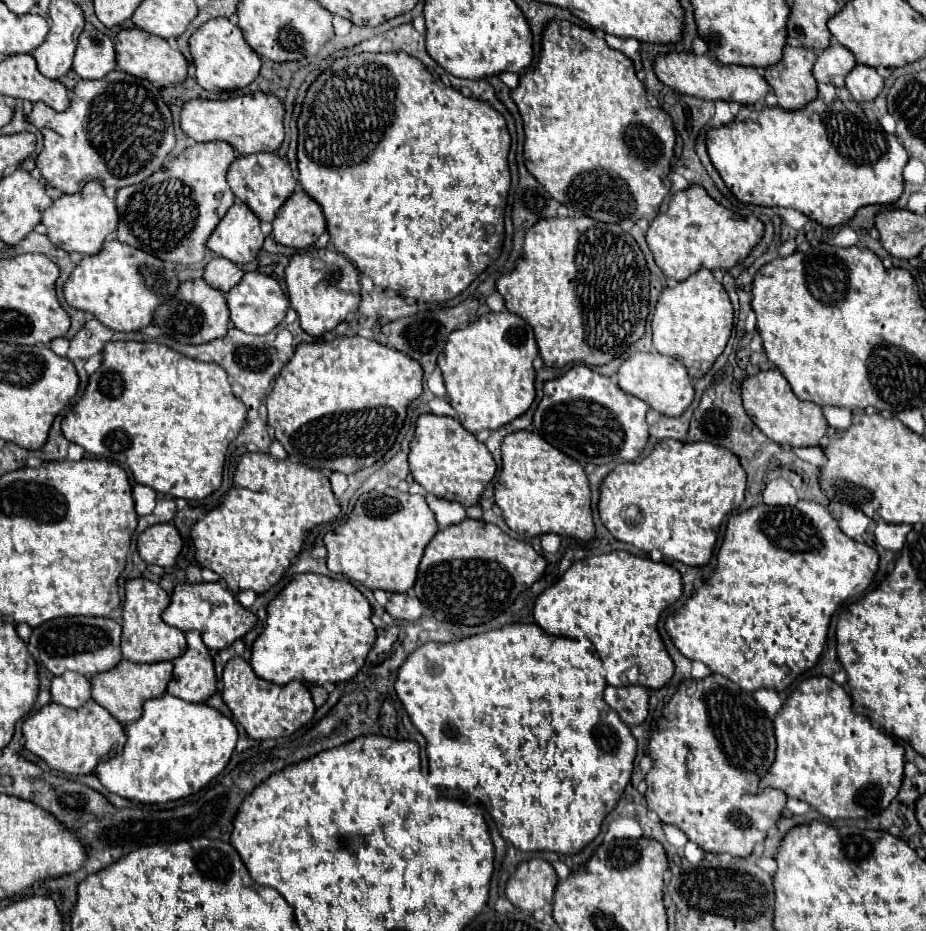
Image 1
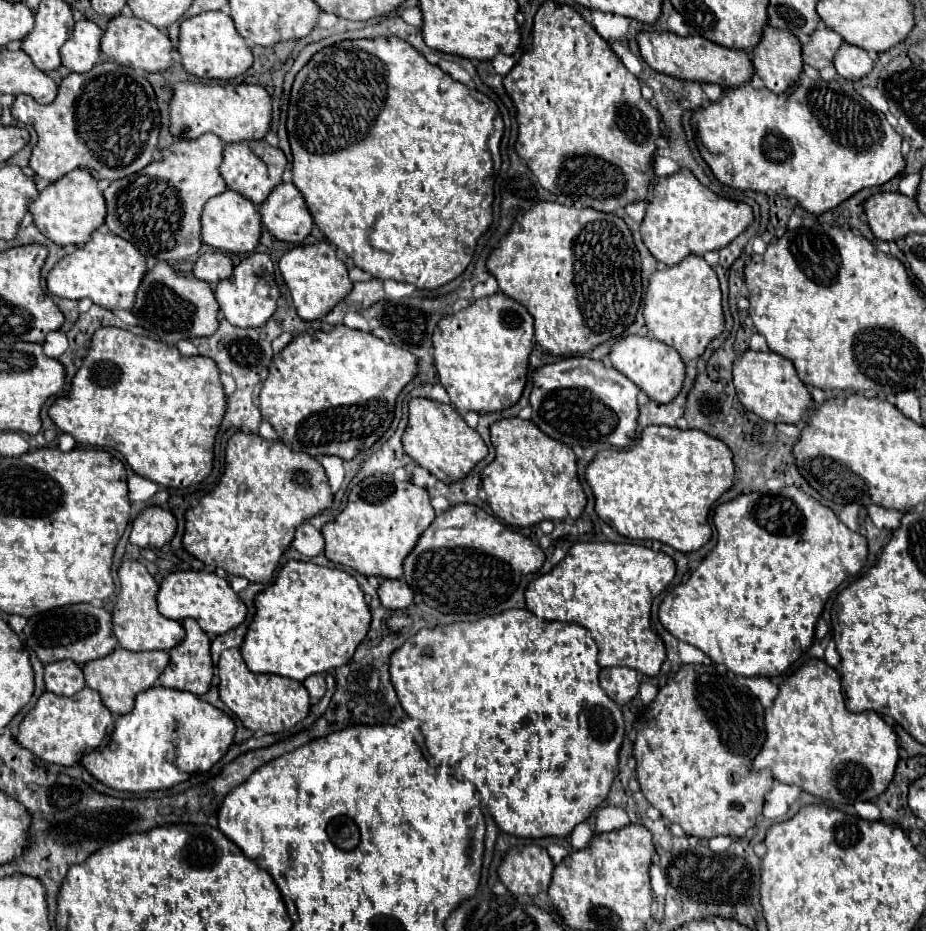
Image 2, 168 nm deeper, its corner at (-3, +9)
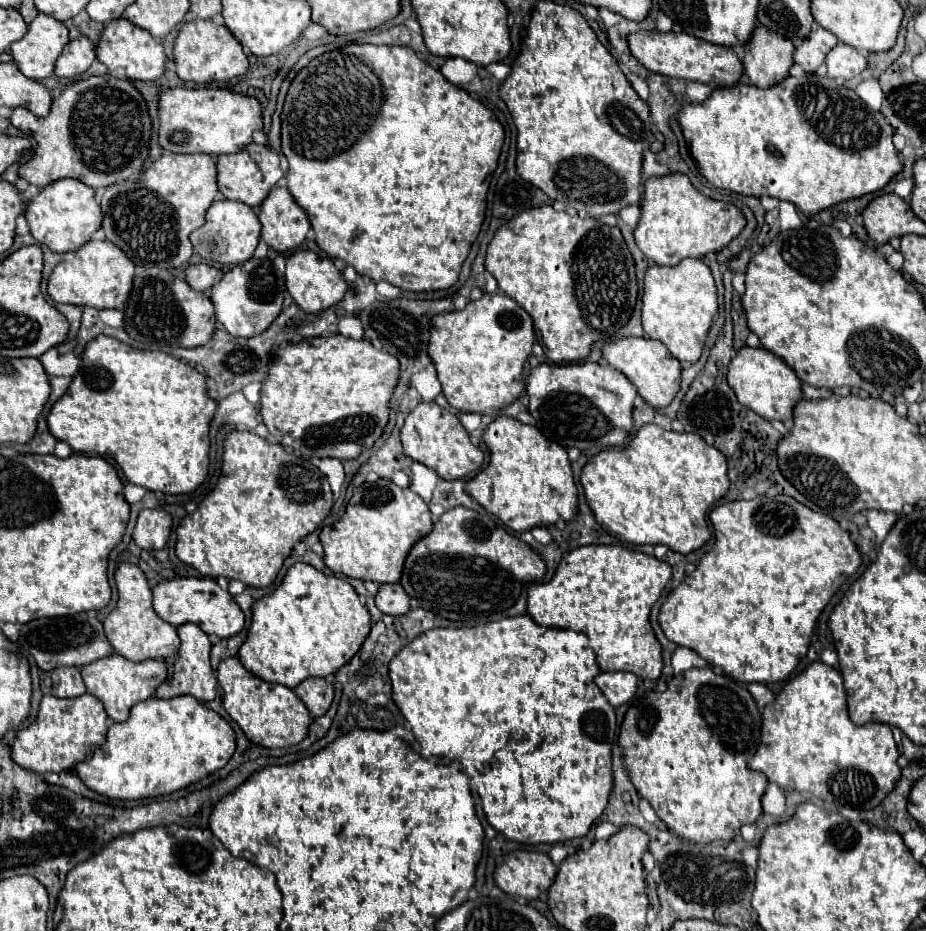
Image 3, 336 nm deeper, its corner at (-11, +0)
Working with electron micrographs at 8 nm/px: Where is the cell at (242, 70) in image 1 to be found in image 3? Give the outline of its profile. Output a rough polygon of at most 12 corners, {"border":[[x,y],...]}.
{"border":[[191,21],[175,41],[177,75],[207,85],[249,71],[229,29]]}

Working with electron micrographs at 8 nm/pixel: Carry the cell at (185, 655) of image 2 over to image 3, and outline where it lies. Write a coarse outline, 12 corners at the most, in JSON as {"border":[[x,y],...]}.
{"border":[[177,627],[181,649],[157,697],[217,697],[209,637]]}

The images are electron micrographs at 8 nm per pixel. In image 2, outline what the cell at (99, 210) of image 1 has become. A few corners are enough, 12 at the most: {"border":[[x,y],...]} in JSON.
{"border":[[73,170],[29,204],[57,246],[83,246],[105,222],[105,198]]}

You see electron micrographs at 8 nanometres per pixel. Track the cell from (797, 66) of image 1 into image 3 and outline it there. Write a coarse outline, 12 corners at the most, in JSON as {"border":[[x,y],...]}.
{"border":[[759,25],[745,73],[761,89],[789,77],[795,45]]}

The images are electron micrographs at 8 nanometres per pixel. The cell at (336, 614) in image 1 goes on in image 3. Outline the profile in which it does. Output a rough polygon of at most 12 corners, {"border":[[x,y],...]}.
{"border":[[295,563],[255,601],[247,671],[297,687],[369,635],[351,583]]}

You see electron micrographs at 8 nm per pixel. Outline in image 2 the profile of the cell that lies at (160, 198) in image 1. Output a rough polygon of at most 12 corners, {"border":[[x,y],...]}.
{"border":[[177,140],[103,190],[109,232],[147,258],[201,248],[225,144]]}

